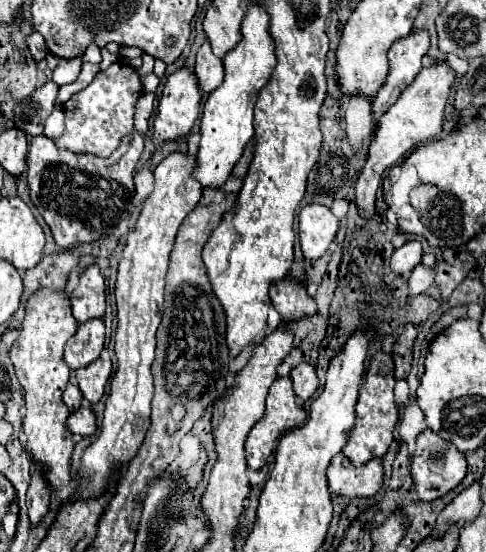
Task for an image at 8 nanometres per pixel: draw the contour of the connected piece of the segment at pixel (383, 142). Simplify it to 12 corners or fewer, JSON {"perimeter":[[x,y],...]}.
{"perimeter":[[423,68],[379,118],[355,184],[371,218],[385,170],[441,134],[457,72]]}

